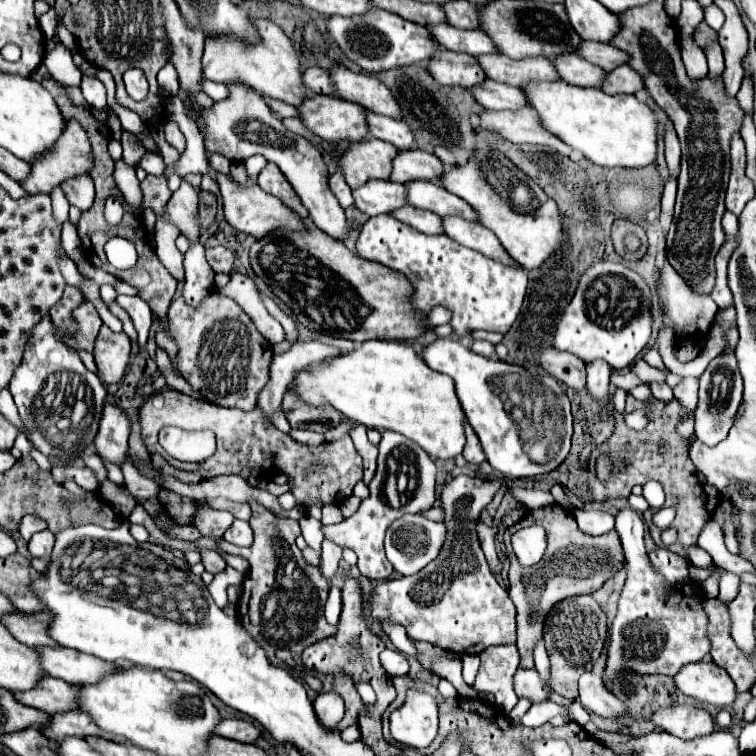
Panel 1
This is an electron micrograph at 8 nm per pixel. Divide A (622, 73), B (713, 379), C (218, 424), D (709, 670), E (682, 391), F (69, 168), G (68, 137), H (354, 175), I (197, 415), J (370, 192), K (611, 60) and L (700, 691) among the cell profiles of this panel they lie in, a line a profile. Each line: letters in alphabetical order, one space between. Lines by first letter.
A
B
C I
D L
E
F G
H
J
K

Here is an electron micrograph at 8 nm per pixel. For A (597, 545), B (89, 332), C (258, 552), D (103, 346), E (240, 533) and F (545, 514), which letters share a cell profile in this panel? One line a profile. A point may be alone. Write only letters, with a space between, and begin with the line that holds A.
A F
B
C
D
E

